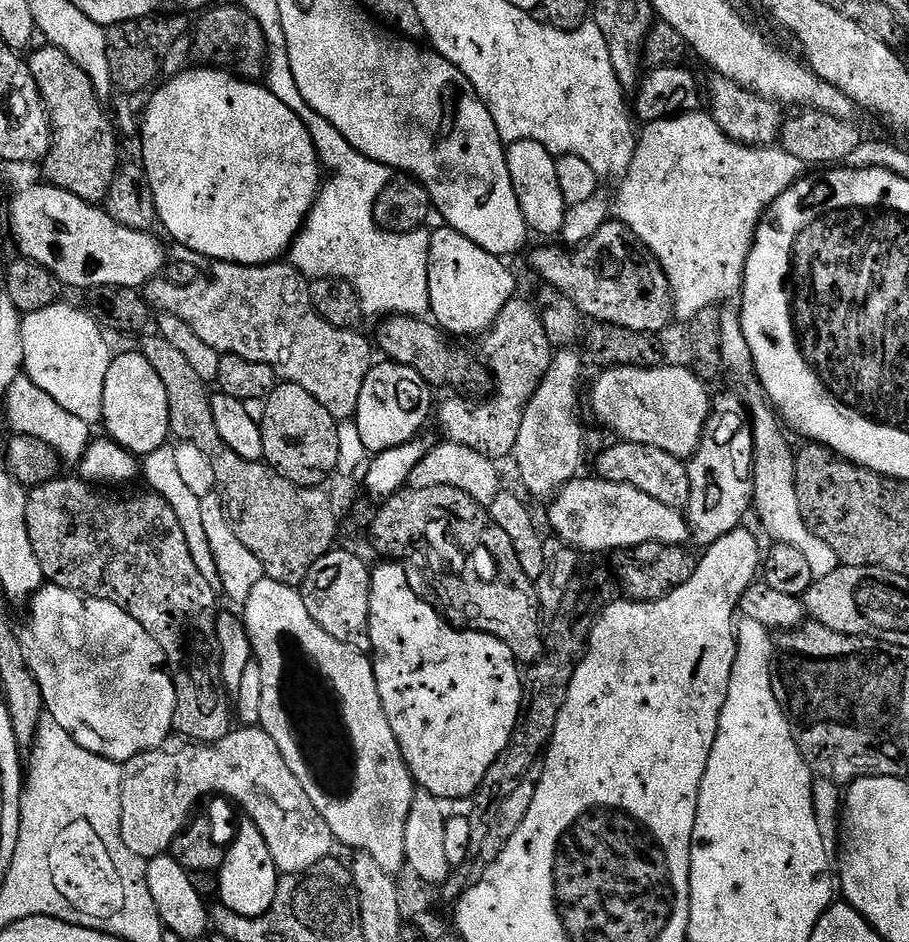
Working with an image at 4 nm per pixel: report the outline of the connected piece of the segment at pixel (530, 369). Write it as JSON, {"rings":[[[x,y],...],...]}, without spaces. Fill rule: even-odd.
{"rings":[[[514,298],[502,306],[498,318],[483,337],[484,345],[478,348],[494,381],[494,391],[484,398],[489,400],[475,404],[472,401],[475,399],[452,394],[449,400],[441,404],[439,401],[434,412],[435,419],[440,419],[443,439],[447,443],[470,446],[470,450],[476,450],[478,454],[497,462],[503,461],[503,456],[511,457],[515,453],[518,430],[522,430],[524,407],[538,390],[546,370],[550,370],[554,355],[554,345],[550,338],[546,338],[546,326],[542,326],[535,303],[531,299],[520,299]]]}

